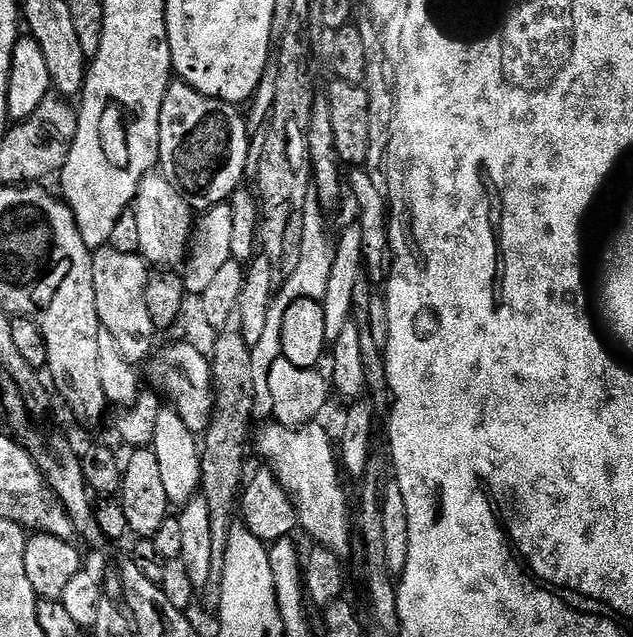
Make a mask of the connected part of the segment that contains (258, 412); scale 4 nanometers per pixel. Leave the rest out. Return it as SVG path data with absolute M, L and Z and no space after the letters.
M308 207L302 213L301 225L303 233L299 236L299 251L293 267L290 269L287 281L278 285L277 291L269 302L269 314L265 321L265 331L257 341L257 346L251 348L253 358L253 416L256 421L263 422L271 416L273 410L273 398L269 395L269 370L273 370L273 362L283 359L281 350L281 318L285 318L285 310L293 306L298 300L323 301L326 294L326 286L329 281L330 266L333 251L332 237L327 237L327 228L323 225L324 213L318 207Z

